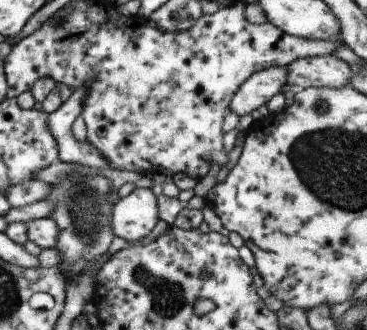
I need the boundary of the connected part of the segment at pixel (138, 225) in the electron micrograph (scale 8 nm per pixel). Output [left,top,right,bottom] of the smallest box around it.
[110,188,160,242]

